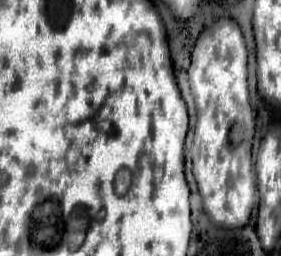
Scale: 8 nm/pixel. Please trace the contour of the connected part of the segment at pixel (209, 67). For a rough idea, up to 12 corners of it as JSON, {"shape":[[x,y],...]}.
{"shape":[[236,20],[198,36],[192,172],[216,224],[254,208],[254,112]]}

